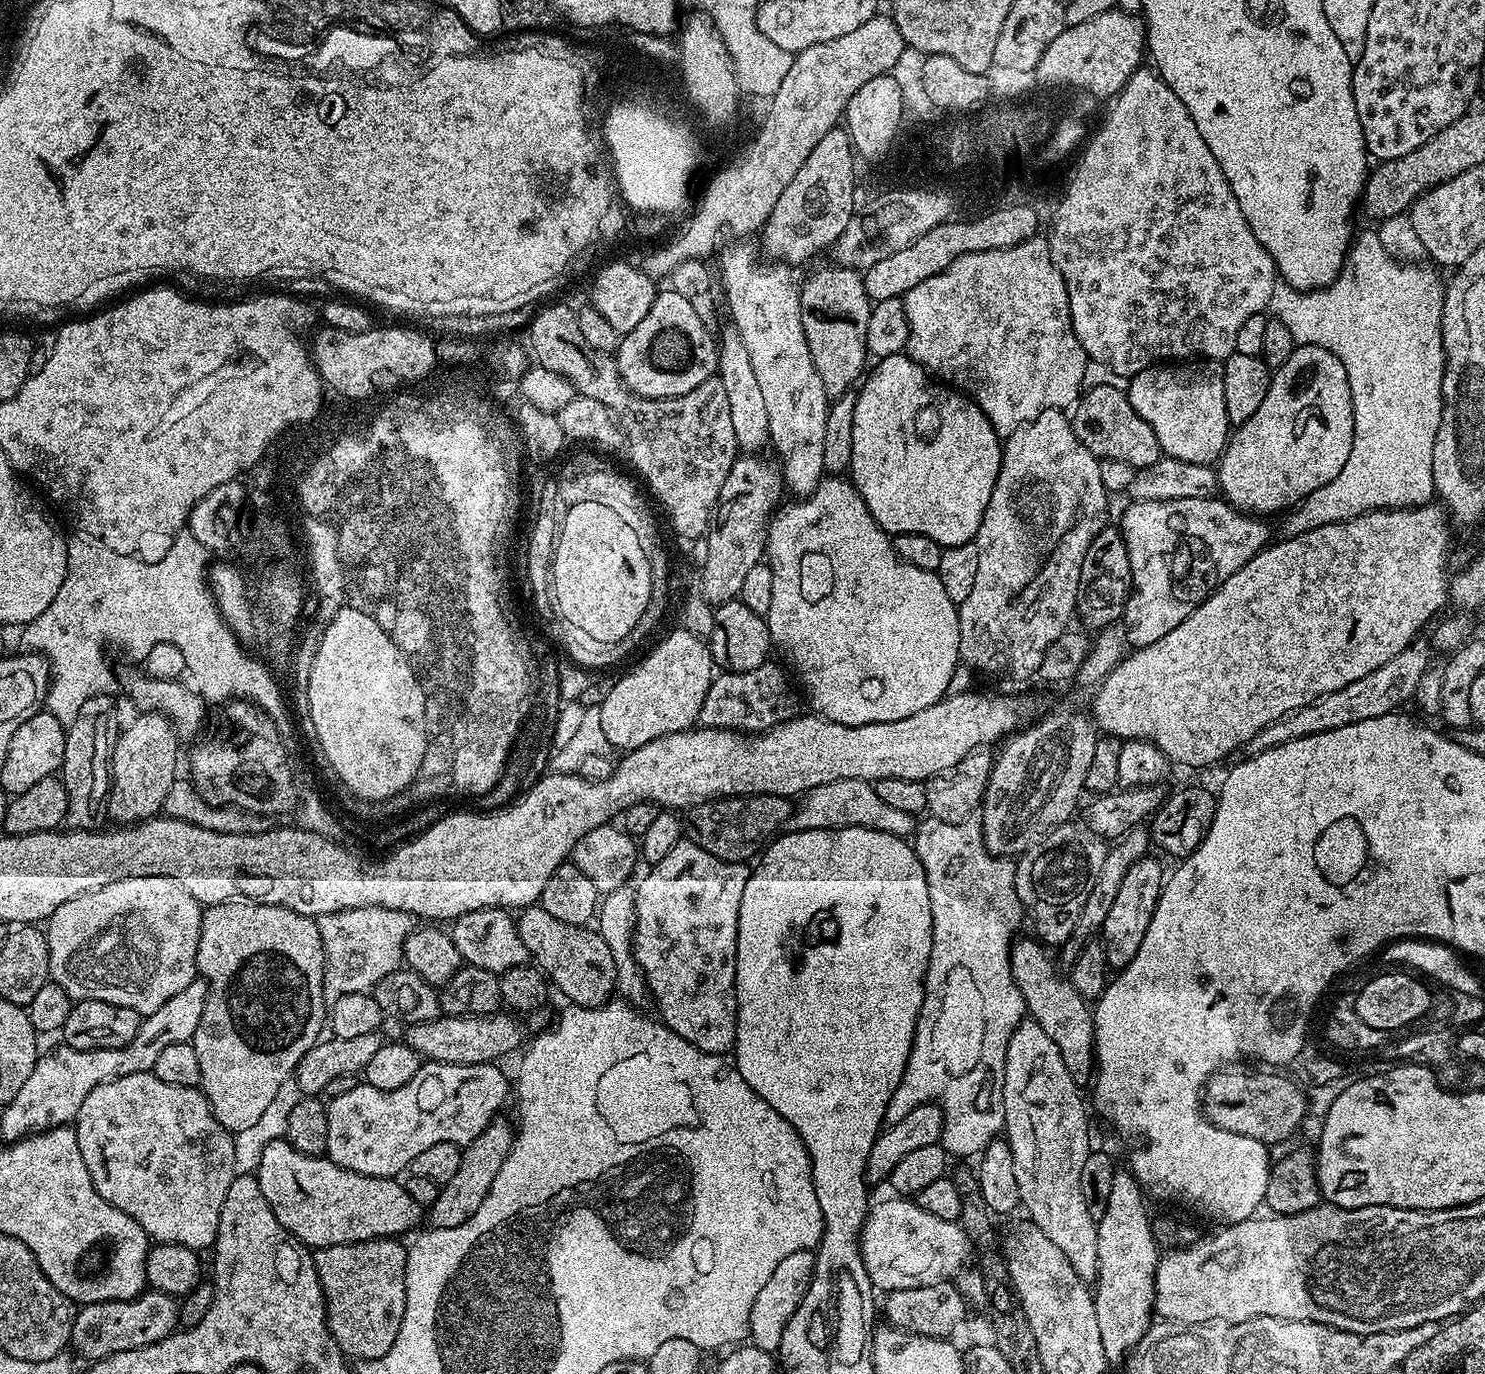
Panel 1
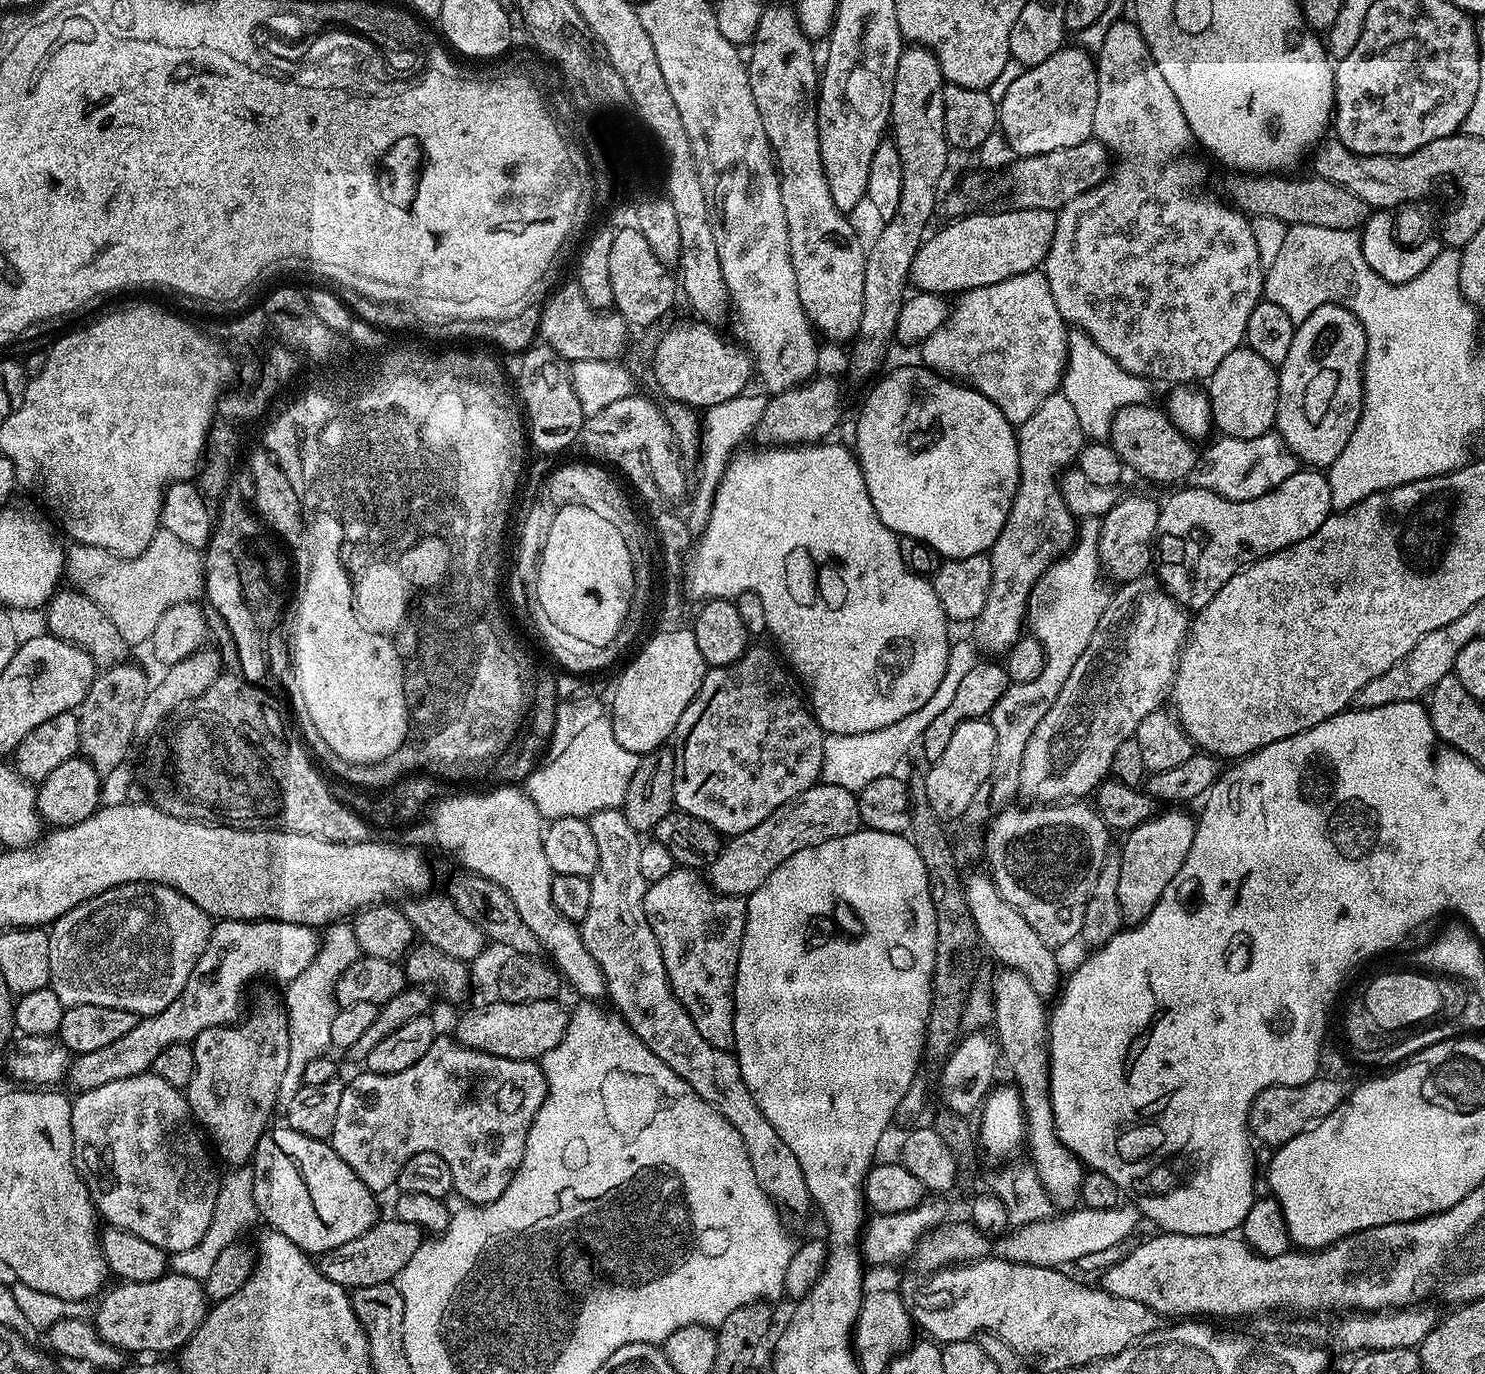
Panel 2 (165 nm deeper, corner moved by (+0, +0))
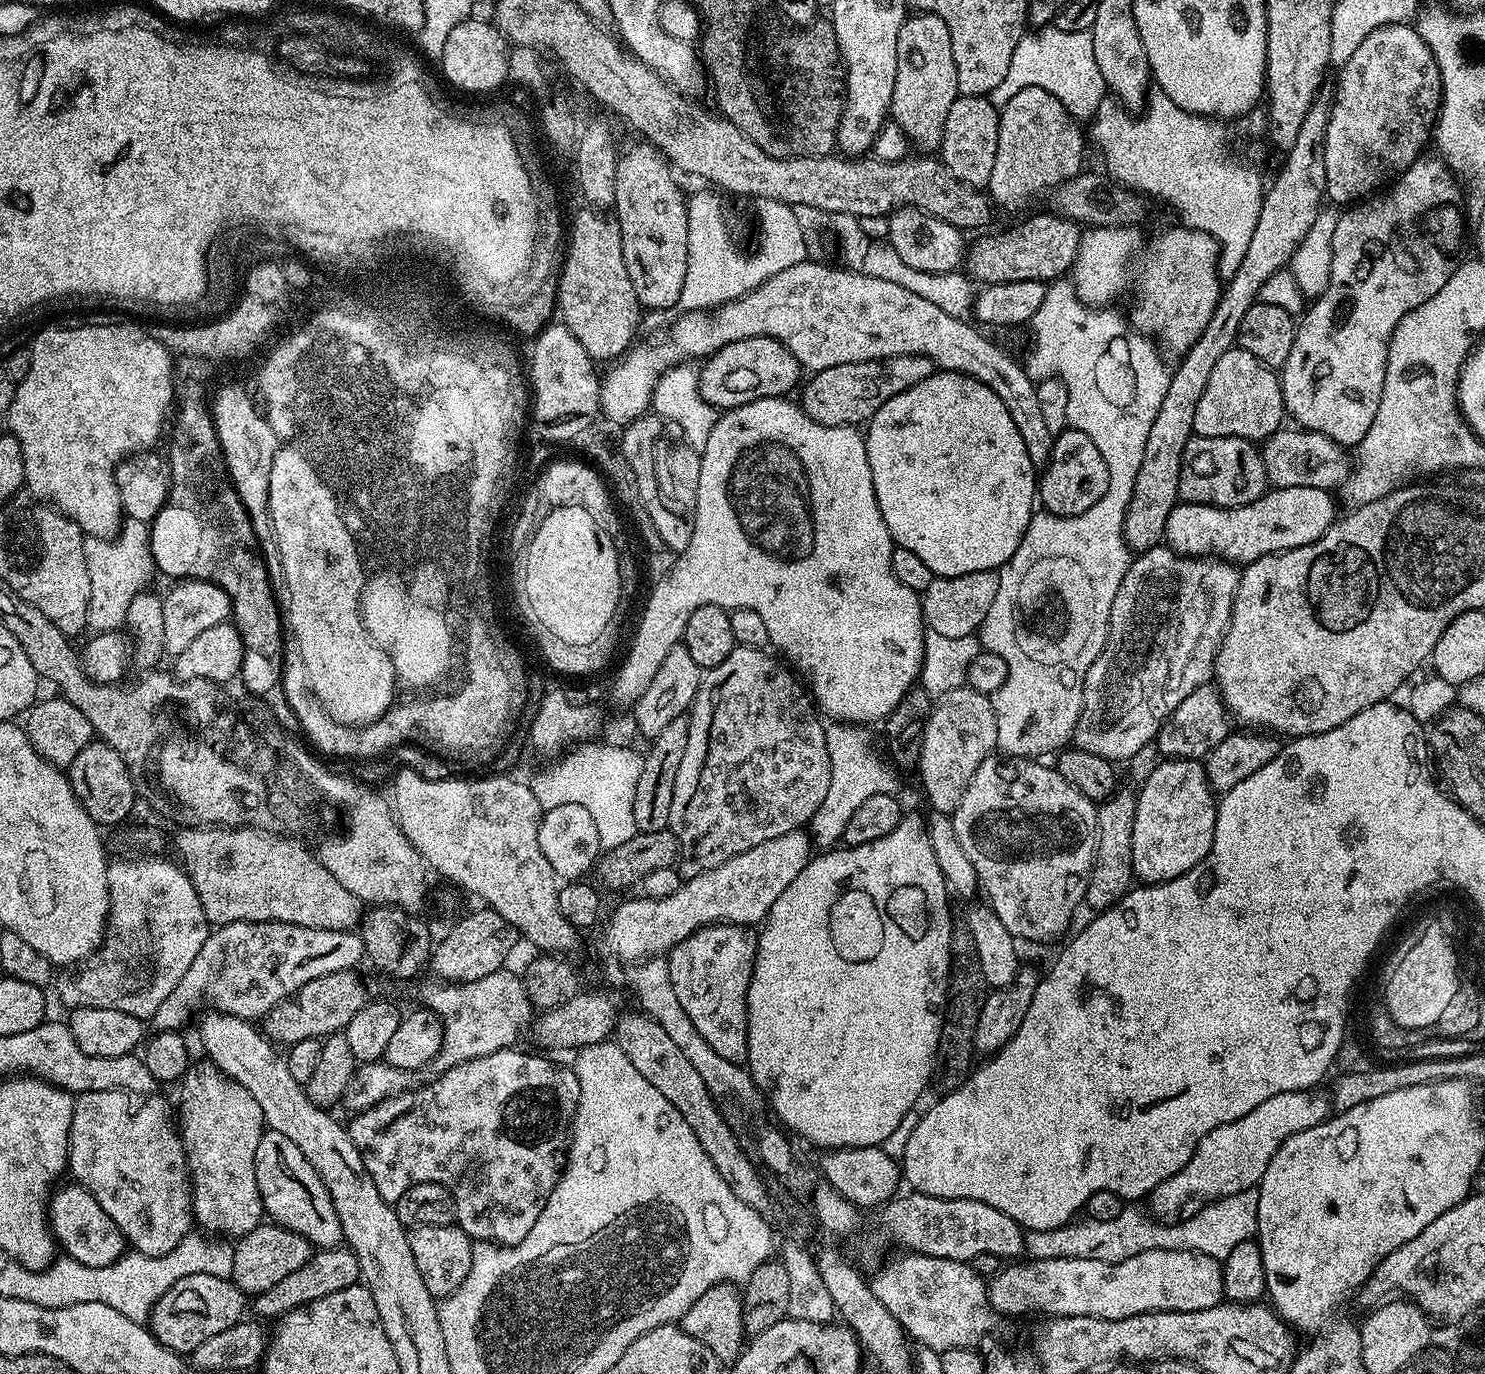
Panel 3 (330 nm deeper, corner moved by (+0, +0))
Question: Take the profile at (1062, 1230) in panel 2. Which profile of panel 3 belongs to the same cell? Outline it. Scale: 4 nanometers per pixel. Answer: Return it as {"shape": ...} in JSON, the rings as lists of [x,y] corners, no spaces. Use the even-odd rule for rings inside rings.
{"shape":[[[1320,1090],[1283,1092],[1274,1094],[1274,1098],[1266,1098],[1266,1102],[1254,1106],[1250,1114],[1242,1114],[1242,1118],[1234,1118],[1234,1122],[1226,1122],[1210,1130],[1210,1134],[1198,1142],[1190,1162],[1186,1162],[1178,1174],[1166,1178],[1166,1182],[1158,1182],[1158,1186],[1148,1193],[1148,1215],[1160,1224],[1180,1224],[1218,1200],[1239,1192],[1253,1191],[1259,1185],[1262,1174],[1266,1174],[1270,1158],[1278,1154],[1278,1146],[1282,1146],[1286,1138],[1318,1126],[1329,1115],[1329,1097],[1325,1093],[1323,1096]]]}

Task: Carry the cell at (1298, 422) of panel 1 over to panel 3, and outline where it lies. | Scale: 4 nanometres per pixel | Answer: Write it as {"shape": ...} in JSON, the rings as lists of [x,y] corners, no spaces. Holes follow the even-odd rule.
{"shape":[[[1436,154],[1428,155],[1417,156],[1405,172],[1399,173],[1391,187],[1384,190],[1389,192],[1381,191],[1375,198],[1365,199],[1337,215],[1328,289],[1311,301],[1312,309],[1304,317],[1299,317],[1294,346],[1290,346],[1290,358],[1286,358],[1280,376],[1285,413],[1291,419],[1293,416],[1299,427],[1326,434],[1326,438],[1345,446],[1360,444],[1378,414],[1386,382],[1388,347],[1398,322],[1407,312],[1434,298],[1446,286],[1446,278],[1450,278],[1454,267],[1420,239],[1413,219],[1429,206],[1451,205],[1460,192],[1447,161]]]}

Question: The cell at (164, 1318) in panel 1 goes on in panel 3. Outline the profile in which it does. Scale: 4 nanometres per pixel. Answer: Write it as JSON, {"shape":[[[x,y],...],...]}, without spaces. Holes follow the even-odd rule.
{"shape":[[[190,1274],[162,1298],[152,1308],[150,1331],[158,1343],[181,1354],[191,1354],[206,1338],[214,1338],[214,1334],[222,1334],[222,1330],[230,1330],[230,1326],[241,1323],[246,1316],[246,1296],[231,1279],[223,1280],[210,1274]]]}

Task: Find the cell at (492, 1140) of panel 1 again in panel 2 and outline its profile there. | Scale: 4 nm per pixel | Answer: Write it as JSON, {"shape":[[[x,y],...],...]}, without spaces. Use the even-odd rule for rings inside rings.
{"shape":[[[380,1218],[373,1228],[366,1230],[366,1234],[350,1238],[350,1242],[334,1250],[319,1253],[318,1267],[323,1276],[330,1278],[330,1282],[338,1282],[338,1286],[349,1290],[371,1290],[379,1284],[395,1281],[406,1262],[410,1262],[412,1255],[420,1249],[425,1240],[422,1229],[410,1222]]]}

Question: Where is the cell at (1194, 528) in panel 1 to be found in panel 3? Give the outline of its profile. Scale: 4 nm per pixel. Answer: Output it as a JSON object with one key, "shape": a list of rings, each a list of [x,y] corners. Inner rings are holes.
{"shape":[[[1290,486],[1289,488],[1272,488],[1265,491],[1264,495],[1259,496],[1256,501],[1246,506],[1238,506],[1237,508],[1215,508],[1213,504],[1185,504],[1183,502],[1177,503],[1174,510],[1170,510],[1170,518],[1166,522],[1166,530],[1164,531],[1164,540],[1167,547],[1173,548],[1182,556],[1215,556],[1219,559],[1229,561],[1237,566],[1251,564],[1252,561],[1268,556],[1272,552],[1285,552],[1291,548],[1298,546],[1306,546],[1310,542],[1320,540],[1322,534],[1326,534],[1326,530],[1332,527],[1334,521],[1337,519],[1338,511],[1336,512],[1337,501],[1332,501],[1333,493],[1327,488],[1315,488],[1314,486]]]}

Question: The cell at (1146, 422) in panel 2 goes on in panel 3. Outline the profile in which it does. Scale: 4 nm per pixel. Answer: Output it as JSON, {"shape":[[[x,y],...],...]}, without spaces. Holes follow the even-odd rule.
{"shape":[[[1194,434],[1186,442],[1186,450],[1182,454],[1182,470],[1178,478],[1178,490],[1183,503],[1213,504],[1215,508],[1237,508],[1252,504],[1259,496],[1264,495],[1268,487],[1264,453],[1253,441],[1237,436],[1210,438]]]}

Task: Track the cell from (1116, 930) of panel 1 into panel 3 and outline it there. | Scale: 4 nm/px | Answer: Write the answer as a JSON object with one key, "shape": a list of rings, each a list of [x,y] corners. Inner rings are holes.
{"shape":[[[1161,759],[1160,764],[1146,778],[1136,792],[1136,809],[1134,810],[1134,866],[1132,875],[1137,881],[1149,884],[1164,884],[1168,880],[1186,874],[1212,849],[1214,830],[1216,829],[1217,797],[1208,786],[1206,770],[1200,760]]]}

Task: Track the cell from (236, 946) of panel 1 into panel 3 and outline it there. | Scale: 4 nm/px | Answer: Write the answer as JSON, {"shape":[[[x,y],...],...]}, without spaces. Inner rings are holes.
{"shape":[[[211,1062],[193,1063],[184,1079],[179,1081],[178,1131],[184,1141],[184,1153],[192,1181],[192,1214],[205,1233],[220,1238],[239,1238],[250,1234],[265,1219],[264,1203],[258,1194],[258,1178],[254,1174],[254,1154],[266,1131],[262,1106],[254,1102],[254,1094]]]}

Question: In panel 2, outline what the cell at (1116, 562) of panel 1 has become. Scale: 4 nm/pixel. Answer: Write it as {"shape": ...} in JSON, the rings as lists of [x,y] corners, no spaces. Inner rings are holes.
{"shape":[[[1124,494],[1121,495],[1119,502],[1102,517],[1098,534],[1098,558],[1101,573],[1109,581],[1116,580],[1117,585],[1122,585],[1137,580],[1153,567],[1160,505],[1161,501],[1155,500],[1152,496]]]}

